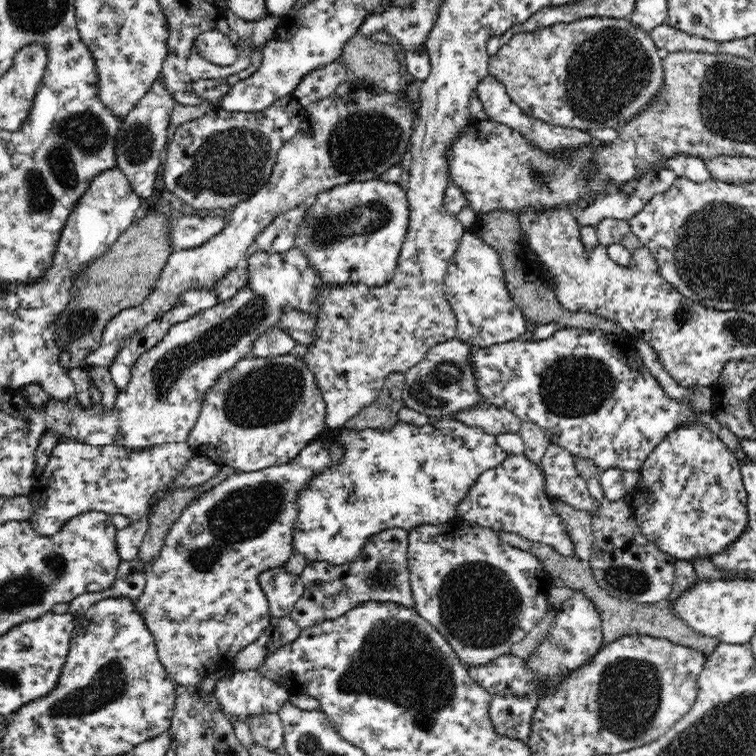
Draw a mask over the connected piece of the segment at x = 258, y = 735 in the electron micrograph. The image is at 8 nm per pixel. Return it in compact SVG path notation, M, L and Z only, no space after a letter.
M264 711L248 717L246 721L256 745L270 751L284 746L283 724L278 713Z

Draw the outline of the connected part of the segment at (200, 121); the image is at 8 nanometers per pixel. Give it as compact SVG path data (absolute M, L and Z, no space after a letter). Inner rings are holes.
M294 94L275 100L260 112L230 112L222 108L210 109L204 116L181 124L166 146L163 180L166 188L192 208L232 210L238 203L250 198L270 178L277 152L300 130L305 108Z

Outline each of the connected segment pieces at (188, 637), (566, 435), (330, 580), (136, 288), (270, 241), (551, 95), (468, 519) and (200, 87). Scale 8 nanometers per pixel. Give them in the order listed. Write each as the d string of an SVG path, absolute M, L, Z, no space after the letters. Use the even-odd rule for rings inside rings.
M331 429L325 440L319 440L318 437L306 444L300 452L286 464L280 466L272 466L263 468L256 472L237 472L232 476L228 476L226 480L223 480L218 486L214 486L212 490L204 492L204 495L200 496L196 500L192 500L186 510L180 514L180 518L174 522L172 528L168 532L162 550L160 550L158 556L148 563L145 568L145 587L143 593L135 600L135 609L138 614L144 619L145 625L148 630L152 633L157 648L157 653L161 663L164 665L166 671L171 676L171 679L179 686L195 686L200 684L207 676L211 676L213 673L218 671L226 670L227 664L233 664L235 656L252 642L256 642L262 632L268 628L270 624L273 624L273 619L270 616L270 605L266 594L260 587L258 582L258 574L264 572L264 570L270 570L270 568L278 568L283 566L286 561L293 555L293 538L296 534L296 528L294 528L295 520L298 516L297 507L297 494L299 490L304 487L309 487L311 480L324 469L335 465L339 458L343 455L343 444L339 440L339 432L344 429Z
M562 327L546 340L512 340L490 347L472 350L468 356L474 367L479 394L489 404L512 411L523 422L537 424L546 433L551 444L556 444L573 453L577 458L590 459L600 470L621 468L641 470L652 450L676 428L699 422L710 432L715 432L721 441L736 455L739 462L751 458L740 445L740 437L720 424L711 411L694 409L694 403L669 398L658 379L644 366L642 358L631 353L624 336L604 333L597 329Z
M387 528L383 532L366 541L360 554L348 564L333 565L328 562L312 562L305 565L301 572L304 592L302 598L294 605L289 616L300 629L322 624L326 620L334 620L344 616L351 608L356 608L360 603L372 600L385 603L400 603L404 607L414 607L413 592L409 564L407 559L409 532L405 528Z
M158 213L138 219L109 246L104 256L96 258L78 278L73 279L72 300L56 319L57 345L69 352L69 368L84 367L84 358L100 346L110 320L124 308L136 308L144 303L156 289L156 282L172 252L167 236L172 223L167 221L168 218Z
M309 203L296 206L277 216L272 223L256 236L254 244L264 252L284 252L294 247L296 229L307 215Z
M588 17L585 19L575 20L571 23L556 23L546 28L539 28L532 32L523 32L514 34L512 38L500 47L499 52L490 58L489 75L494 76L502 84L505 84L506 92L510 95L510 99L514 101L522 110L532 118L536 118L554 126L578 128L583 131L587 130L604 130L604 128L622 128L630 118L634 118L636 114L640 114L650 100L662 90L664 86L664 71L662 71L662 60L658 57L657 49L654 48L650 40L646 40L646 36L650 33L635 24L632 24L629 18L614 19L602 17Z
M524 453L509 455L496 468L486 469L474 481L468 492L458 502L456 517L472 526L510 532L522 538L551 546L562 556L576 557L574 541L566 533L566 525L552 509L552 501L546 491L546 477L540 463L530 461Z
M255 50L251 52L250 65L248 68L237 72L236 74L221 79L196 80L190 84L190 91L200 95L200 98L218 104L219 100L225 95L227 88L234 86L239 80L249 77L253 72L259 69L261 63L261 52Z

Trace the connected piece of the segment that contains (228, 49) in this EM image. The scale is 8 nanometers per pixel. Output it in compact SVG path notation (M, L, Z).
M206 31L193 40L195 51L200 57L218 66L237 62L237 52L231 42L220 31Z

